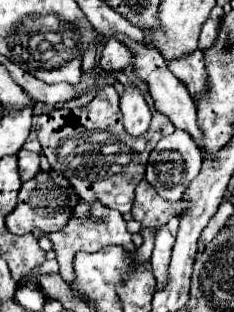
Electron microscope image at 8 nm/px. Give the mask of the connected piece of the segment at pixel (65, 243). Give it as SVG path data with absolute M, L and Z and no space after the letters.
M92 203L90 209L88 209L88 217L72 217L70 223L62 231L50 233L46 237L54 243L54 253L56 253L56 259L60 263L60 275L68 283L74 281L72 261L74 261L76 253L80 253L80 251L94 253L94 251L100 251L100 249L104 249L108 245L124 247L124 251L130 251L130 253L136 249L134 243L132 243L132 235L126 229L126 221L122 219L122 213L118 213L114 209L108 209L102 203Z

